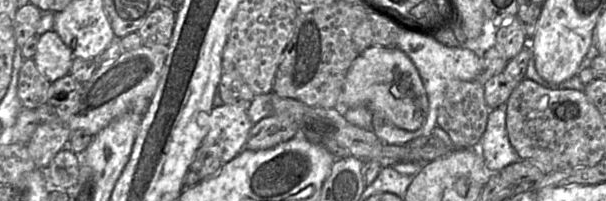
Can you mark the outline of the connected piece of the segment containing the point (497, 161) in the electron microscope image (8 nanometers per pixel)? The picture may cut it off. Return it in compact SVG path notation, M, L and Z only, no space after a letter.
M505 104L490 111L478 149L492 173L498 173L506 166L522 161L508 138Z

